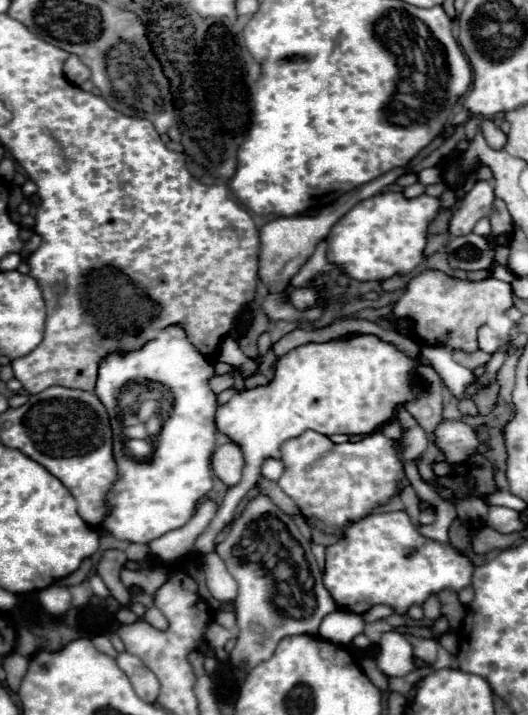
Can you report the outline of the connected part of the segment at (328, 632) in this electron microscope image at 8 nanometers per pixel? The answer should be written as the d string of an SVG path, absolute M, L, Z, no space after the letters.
M332 611L332 615L326 615L320 623L318 635L322 639L328 639L332 643L348 645L356 635L364 631L364 619L360 615L352 615L348 611Z

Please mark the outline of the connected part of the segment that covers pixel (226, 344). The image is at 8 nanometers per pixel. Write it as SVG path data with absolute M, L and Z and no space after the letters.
M228 335L228 337L222 341L222 345L220 345L218 361L228 363L228 365L234 365L234 367L244 367L244 377L248 377L250 373L254 373L254 371L258 369L258 365L252 363L252 361L244 355L244 351L242 351L240 345L238 345L238 341L232 339L230 335Z

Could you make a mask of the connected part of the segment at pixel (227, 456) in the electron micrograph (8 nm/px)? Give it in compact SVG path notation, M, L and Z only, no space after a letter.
M236 443L220 445L212 455L214 475L228 487L234 487L242 479L242 451Z

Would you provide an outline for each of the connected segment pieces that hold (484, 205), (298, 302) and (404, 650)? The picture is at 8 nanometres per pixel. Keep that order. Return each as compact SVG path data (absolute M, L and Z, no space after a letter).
M476 181L476 185L466 193L466 197L462 199L460 209L454 211L448 231L452 237L458 235L468 235L472 231L472 227L478 223L478 219L486 217L492 209L492 185L486 181Z
M306 287L306 289L296 289L296 291L292 291L292 295L290 295L290 301L298 307L298 309L306 309L306 307L310 307L310 305L314 305L316 303L316 291L312 289L312 287Z
M384 633L380 639L378 669L388 677L402 677L414 669L412 645L402 633Z

